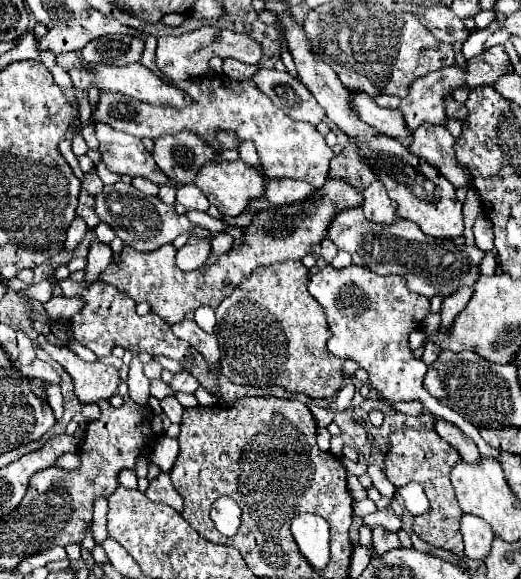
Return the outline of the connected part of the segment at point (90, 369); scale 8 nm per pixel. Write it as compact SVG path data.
M40 334L40 346L66 368L66 372L74 380L74 392L80 398L82 404L88 402L100 402L114 396L120 374L114 366L108 366L104 362L84 362L72 348L68 346L54 346Z

